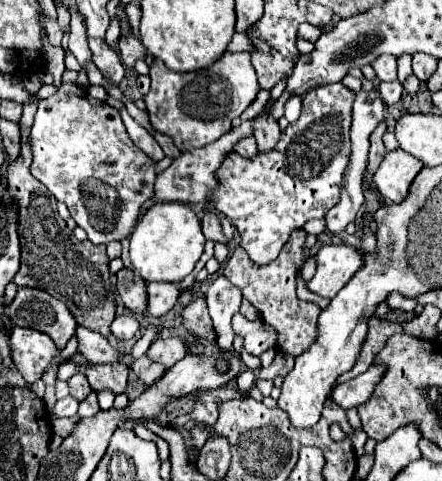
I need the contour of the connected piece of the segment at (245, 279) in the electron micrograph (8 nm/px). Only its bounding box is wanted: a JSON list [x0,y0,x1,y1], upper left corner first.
[223,229,321,357]

